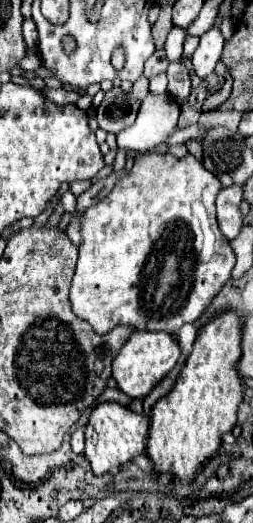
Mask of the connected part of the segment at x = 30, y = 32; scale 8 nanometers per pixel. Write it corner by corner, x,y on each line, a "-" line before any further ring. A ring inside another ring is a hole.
25,19
23,23
23,35
25,35
25,43
31,51
37,51
37,29
33,19

